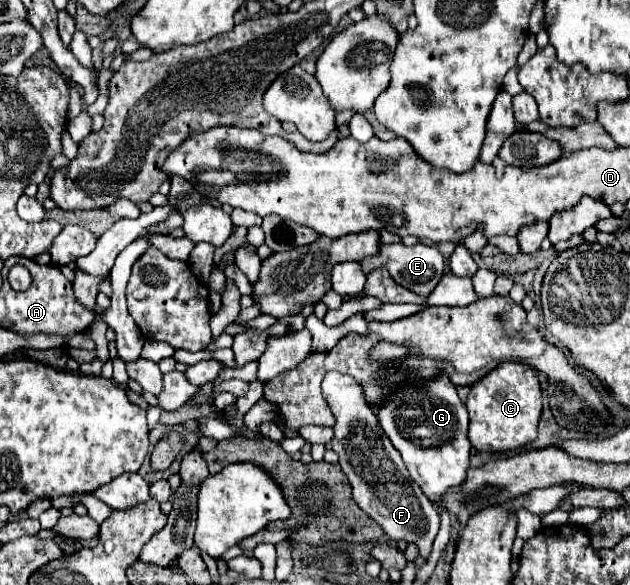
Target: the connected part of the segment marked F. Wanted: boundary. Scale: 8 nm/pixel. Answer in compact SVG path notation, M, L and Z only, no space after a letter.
M328 372L322 380L322 394L336 418L330 448L340 456L340 466L352 484L354 500L358 500L358 506L364 512L374 516L390 538L418 544L420 556L428 558L440 528L438 508L434 508L434 504L418 492L418 484L410 480L406 464L390 440L386 440L386 434L376 420L376 408L368 404L362 386L348 374Z

